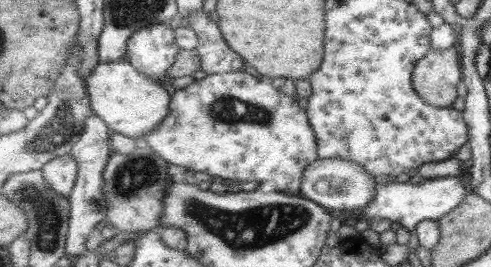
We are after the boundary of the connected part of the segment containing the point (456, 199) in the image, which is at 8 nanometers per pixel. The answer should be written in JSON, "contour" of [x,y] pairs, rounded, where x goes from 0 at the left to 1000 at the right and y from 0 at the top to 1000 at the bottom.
{"contour":[[[941,659],[890,663],[847,689],[786,670],[768,685],[766,719],[760,757],[743,779],[739,798],[727,805],[692,801],[697,828],[711,831],[723,816],[735,816],[735,824],[741,816],[747,831],[756,831],[758,820],[774,813],[796,824],[800,835],[815,835],[833,869],[841,869],[866,824],[896,828],[898,816],[935,779],[947,757],[947,742],[955,734],[951,704],[943,697]]]}

